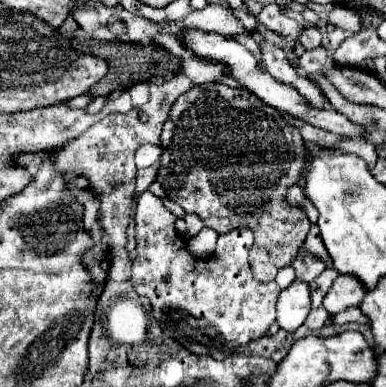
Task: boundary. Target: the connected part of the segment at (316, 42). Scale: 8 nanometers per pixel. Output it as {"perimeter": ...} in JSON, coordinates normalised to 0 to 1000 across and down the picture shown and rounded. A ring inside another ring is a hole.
{"perimeter":[[[803,67],[803,72],[788,72],[782,88],[777,88],[777,114],[793,124],[793,129],[813,129],[834,114],[834,83],[819,72],[819,67]]]}

